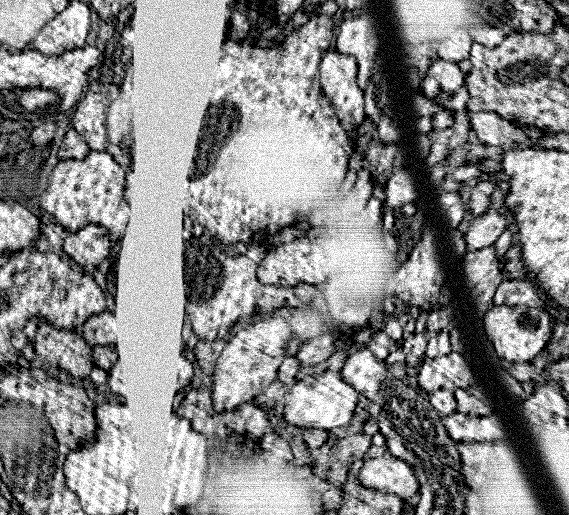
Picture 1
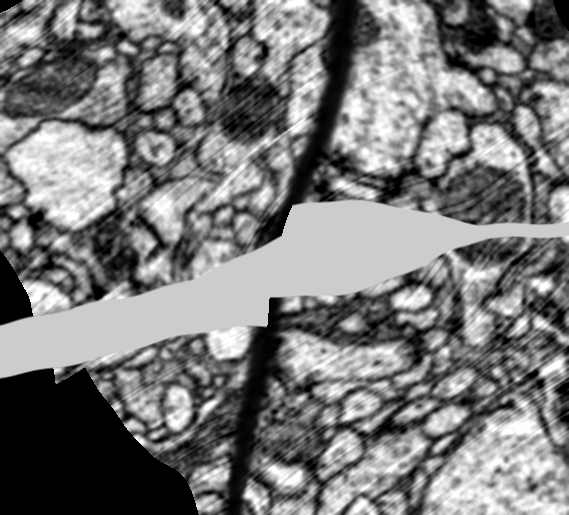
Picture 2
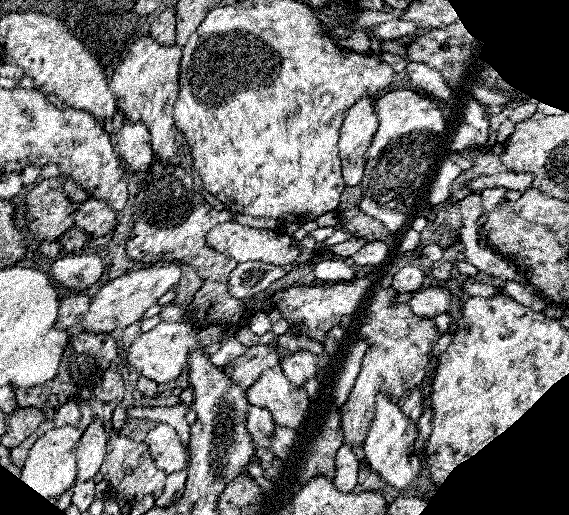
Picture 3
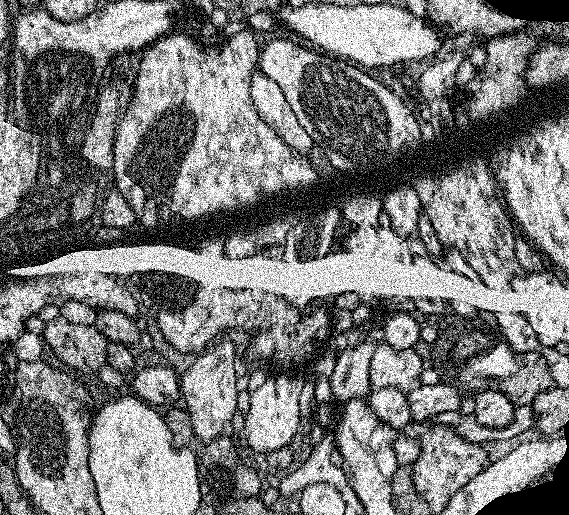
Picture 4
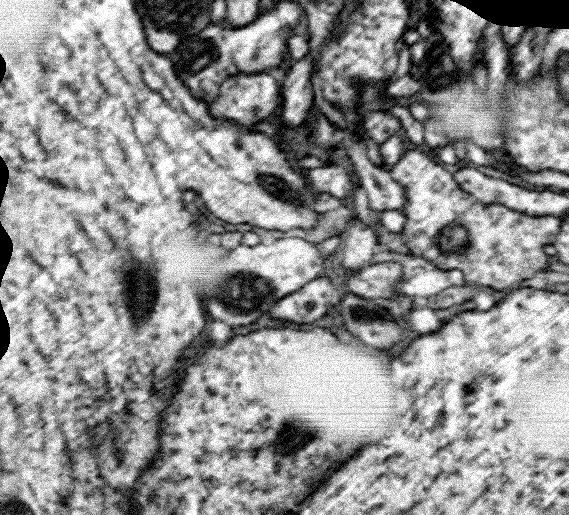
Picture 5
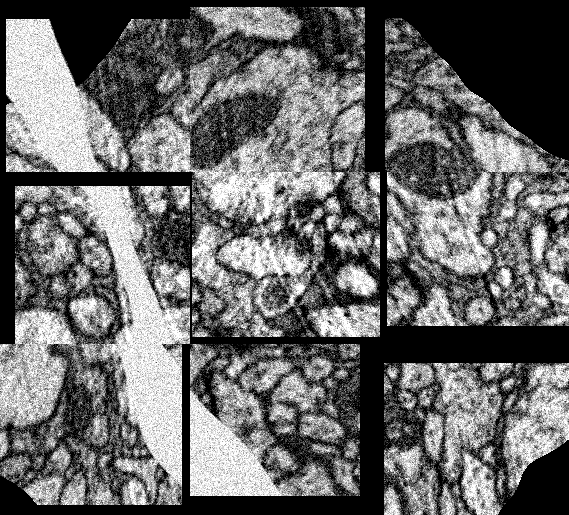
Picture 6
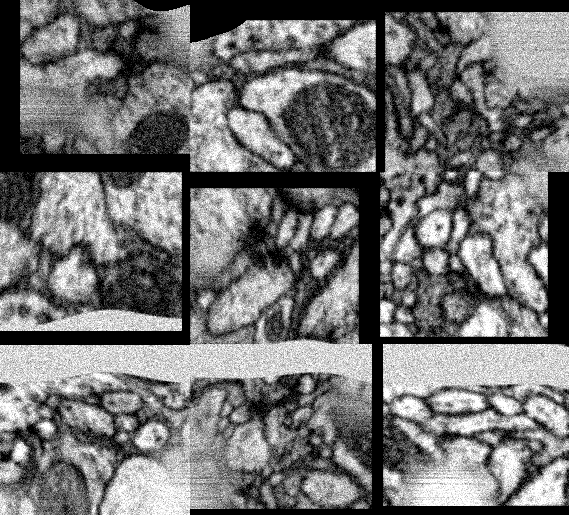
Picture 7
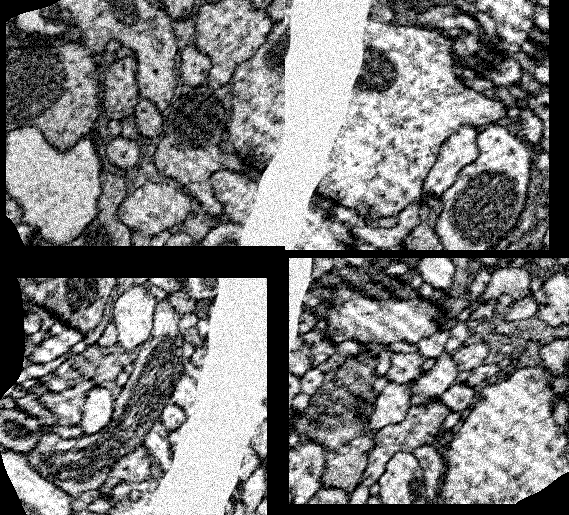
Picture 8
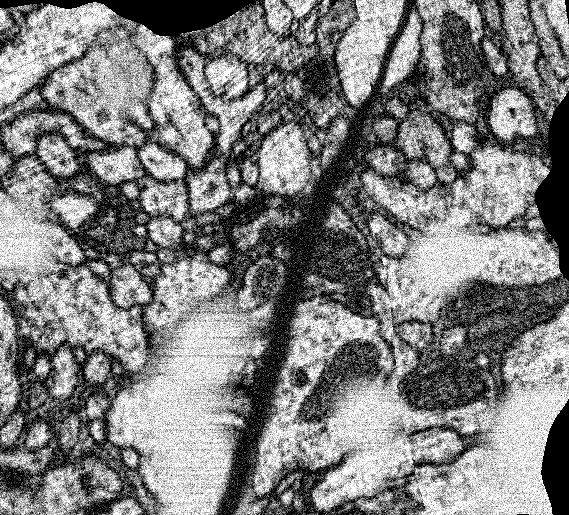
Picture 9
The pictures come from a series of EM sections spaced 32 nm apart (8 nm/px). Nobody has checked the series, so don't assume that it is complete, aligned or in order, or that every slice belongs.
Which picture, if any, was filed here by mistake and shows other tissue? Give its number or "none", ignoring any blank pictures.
5

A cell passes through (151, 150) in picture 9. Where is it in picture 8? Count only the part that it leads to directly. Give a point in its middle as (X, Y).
(172, 416)

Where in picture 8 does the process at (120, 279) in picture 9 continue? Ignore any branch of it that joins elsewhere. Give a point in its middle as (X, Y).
(406, 369)

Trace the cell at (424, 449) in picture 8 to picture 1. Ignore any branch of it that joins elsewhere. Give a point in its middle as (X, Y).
(510, 292)

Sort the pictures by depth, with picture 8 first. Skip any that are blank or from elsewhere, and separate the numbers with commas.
8, 1, 2, 7, 3, 6, 4, 9

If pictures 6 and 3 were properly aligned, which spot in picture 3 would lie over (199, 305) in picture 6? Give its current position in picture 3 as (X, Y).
(174, 284)

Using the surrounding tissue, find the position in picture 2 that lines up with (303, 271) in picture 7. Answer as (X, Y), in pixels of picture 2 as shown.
(341, 309)

